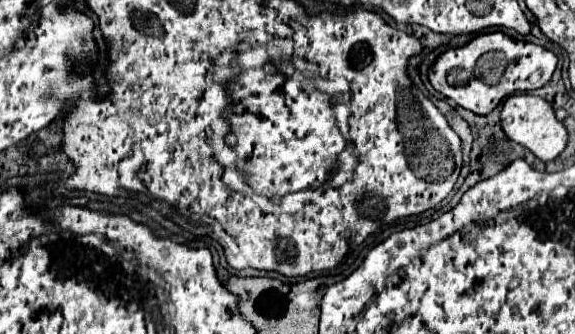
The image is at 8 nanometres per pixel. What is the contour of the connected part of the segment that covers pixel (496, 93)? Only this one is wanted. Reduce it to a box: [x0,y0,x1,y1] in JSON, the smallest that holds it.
[429,32,557,114]

